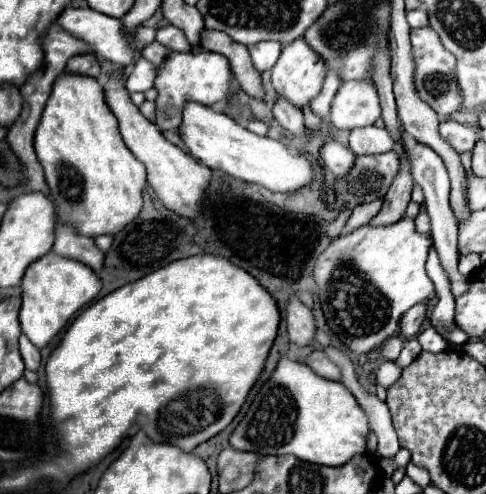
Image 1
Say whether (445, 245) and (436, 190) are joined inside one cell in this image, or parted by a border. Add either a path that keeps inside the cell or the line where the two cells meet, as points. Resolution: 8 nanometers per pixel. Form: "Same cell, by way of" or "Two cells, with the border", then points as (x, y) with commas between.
Same cell, by way of (440, 217)

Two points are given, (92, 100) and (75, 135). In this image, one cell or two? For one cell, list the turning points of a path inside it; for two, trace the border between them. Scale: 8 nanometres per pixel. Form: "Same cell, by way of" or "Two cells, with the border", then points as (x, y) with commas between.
Same cell, by way of (71, 130)

